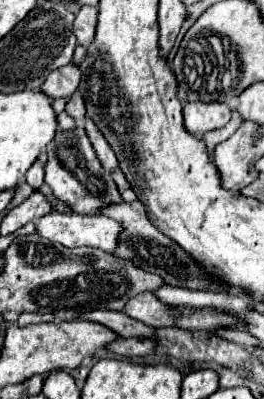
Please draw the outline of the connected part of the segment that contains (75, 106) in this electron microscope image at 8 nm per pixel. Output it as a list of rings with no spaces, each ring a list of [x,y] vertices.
[[[76,91],[70,99],[68,99],[68,105],[66,105],[66,113],[76,119],[76,121],[82,121],[86,117],[86,107],[84,107],[84,99],[80,95],[80,91]]]

